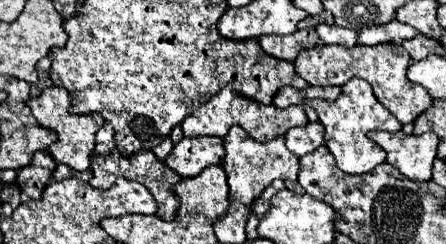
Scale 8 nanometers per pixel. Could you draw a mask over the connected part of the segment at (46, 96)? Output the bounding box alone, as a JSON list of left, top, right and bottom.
[27,86,105,172]

